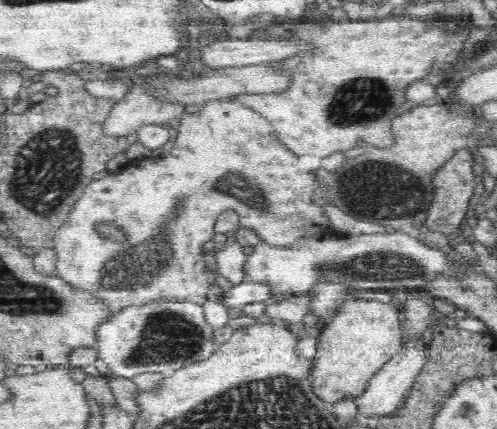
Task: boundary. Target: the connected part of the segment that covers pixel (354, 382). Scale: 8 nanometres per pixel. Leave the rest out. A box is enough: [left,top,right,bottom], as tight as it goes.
[311,300,403,405]

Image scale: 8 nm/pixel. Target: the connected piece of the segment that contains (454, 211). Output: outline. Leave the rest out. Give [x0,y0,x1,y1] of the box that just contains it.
[428,149,478,232]

